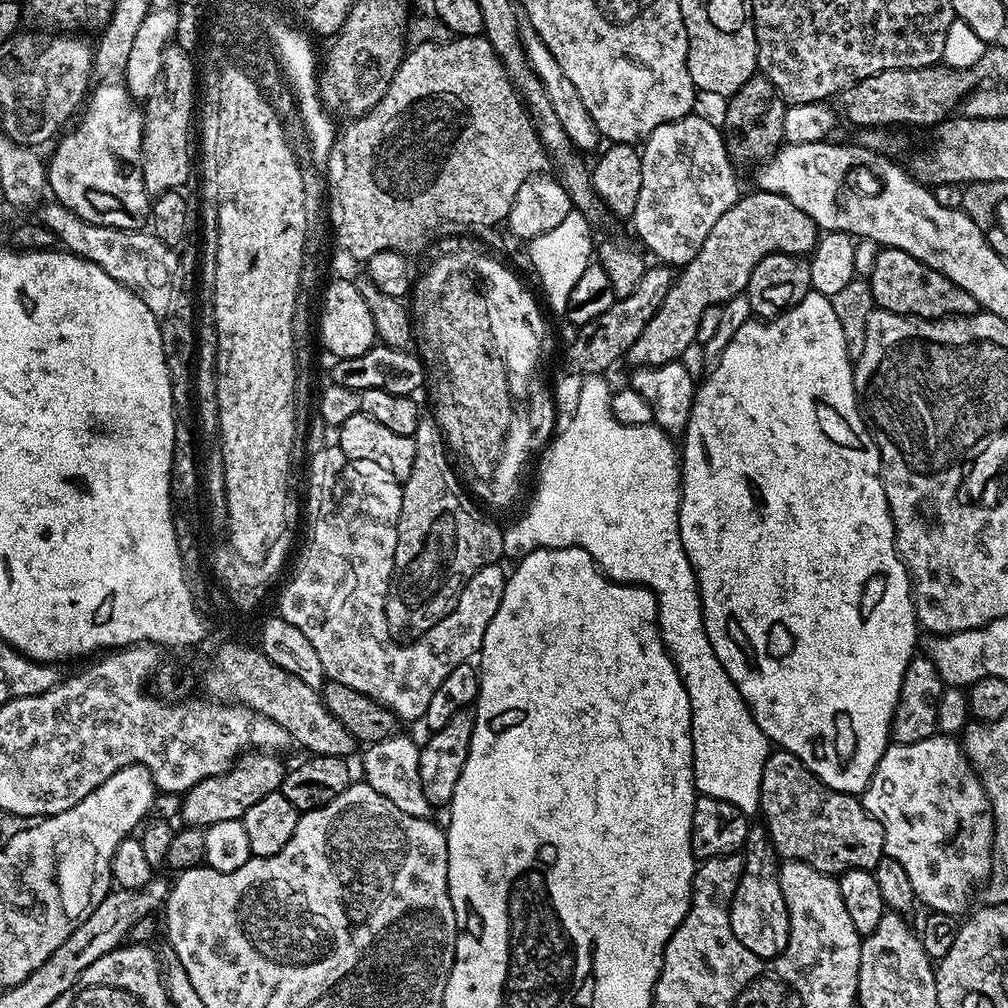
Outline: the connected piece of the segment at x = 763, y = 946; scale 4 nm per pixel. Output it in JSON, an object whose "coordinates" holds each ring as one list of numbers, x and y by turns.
{"coordinates":[[749,827,748,837,742,849,744,869,737,889,734,890,730,926,734,930,734,938,738,938,738,942,742,942,746,950,764,959,772,959,786,950,790,922,786,898,780,885,781,861,776,855,772,839,768,837,767,827,759,827]]}

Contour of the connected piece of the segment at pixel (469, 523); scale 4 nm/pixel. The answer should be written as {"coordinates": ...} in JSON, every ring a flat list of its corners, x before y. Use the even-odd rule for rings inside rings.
{"coordinates":[[421,415,414,437,414,466,410,470,410,478,402,482,404,493,396,527,392,583,388,590,388,600,385,602,388,631,400,642,419,640,424,632,446,618,455,607,457,596,466,586,468,579,478,570,482,570,482,566,490,566,504,556,504,533,501,525,487,520,478,509,471,508,458,496,456,476,448,465,449,452,446,435,434,416]]}

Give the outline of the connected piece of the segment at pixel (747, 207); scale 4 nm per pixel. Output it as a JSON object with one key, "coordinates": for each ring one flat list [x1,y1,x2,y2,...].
{"coordinates":[[752,190,749,196,741,195,739,200,734,202,714,224,709,236,705,238,701,248,696,252,696,257,679,269,666,298,662,298,662,306,658,306,654,318,646,322,646,330,642,330,638,342,630,346,630,350,626,353,626,360,629,360,632,366,642,368,677,363,683,357,680,355,691,344,697,343,696,335,698,334,698,322,702,322,702,310,715,304,722,306,730,298,741,295,750,282,754,268,764,256,772,252,784,252,787,255,803,257,816,247,817,239,816,224,802,210,798,210,794,202,790,202,782,194]]}

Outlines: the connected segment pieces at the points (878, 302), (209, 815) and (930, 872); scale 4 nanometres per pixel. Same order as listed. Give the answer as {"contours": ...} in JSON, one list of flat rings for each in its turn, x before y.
{"contours":[[[881,247,880,253,876,256,876,261,872,264,872,276,870,283,872,286,872,298,877,309,885,312,893,312,899,316,916,316,920,320,942,320,949,316,973,316,981,311,981,306,974,298,974,294,966,294,962,286,950,282,938,270,934,270,928,264,922,263,918,258,914,258,910,253,903,252,901,248]],[[249,750,227,772,206,778,183,793,179,819,190,828,208,828,214,822,230,822,244,817,266,794,277,791,284,781,286,764,268,750]],[[937,734,922,738,922,742,889,743,862,793,862,803,882,826,885,857,898,862,898,866,906,870,906,878,910,878,914,885,917,901,933,912,945,912,951,916,960,914,972,896,972,887,991,875,996,838,992,802,988,799,984,783,972,769,961,741]]]}

